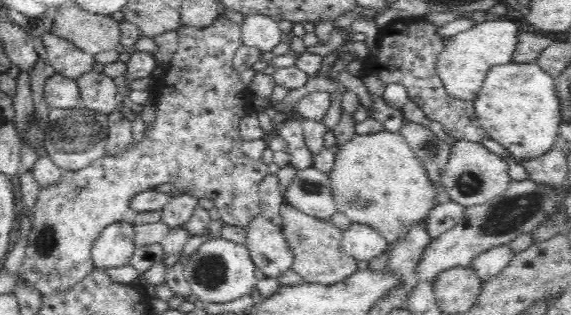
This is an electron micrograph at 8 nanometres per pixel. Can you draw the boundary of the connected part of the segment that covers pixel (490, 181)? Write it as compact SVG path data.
M467 140L456 141L452 145L441 180L443 191L449 194L451 201L455 201L465 208L484 205L495 197L504 195L512 181L507 162L487 150L481 142Z

